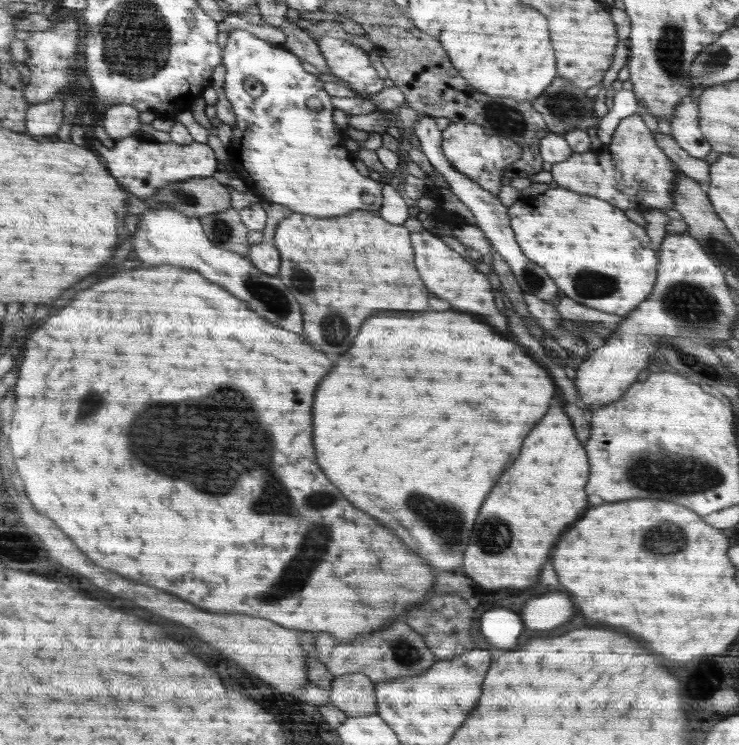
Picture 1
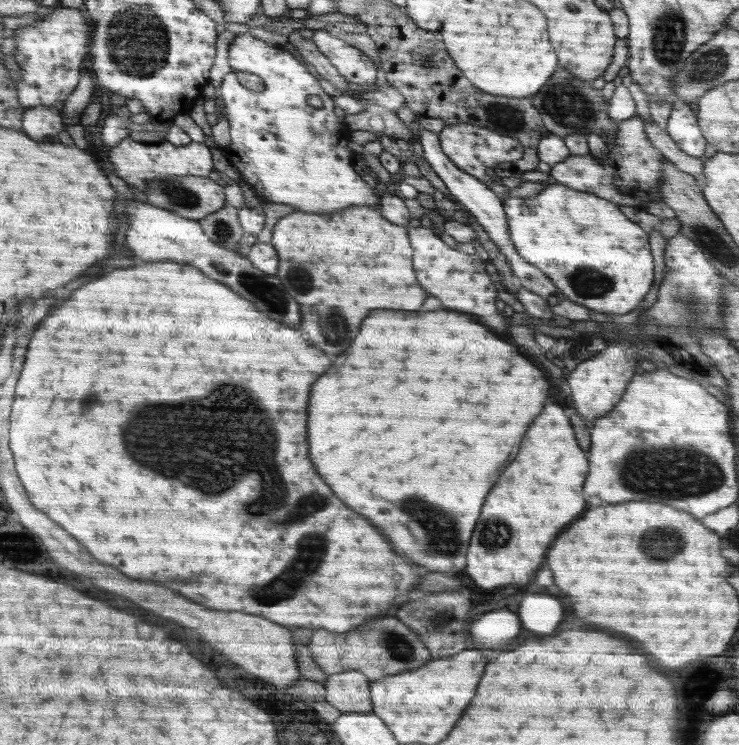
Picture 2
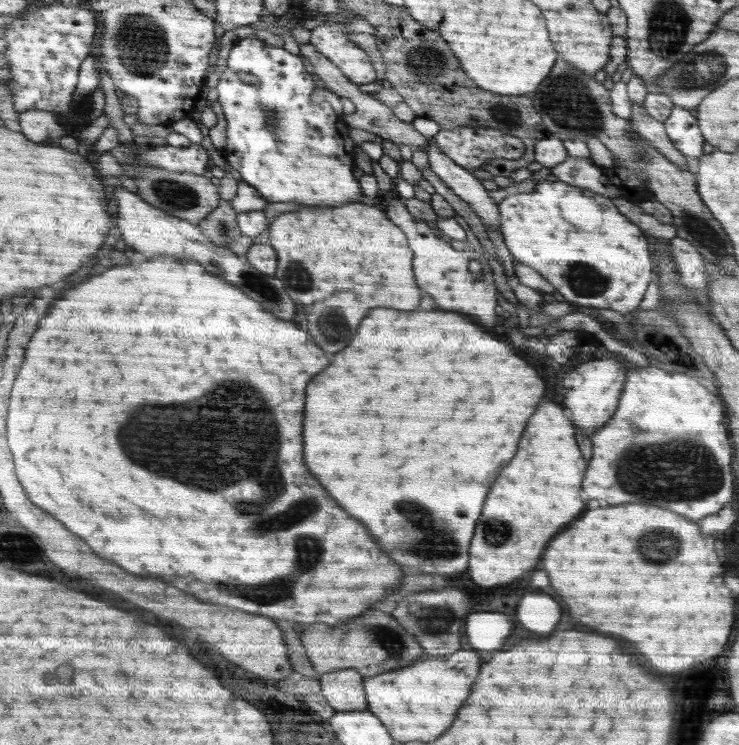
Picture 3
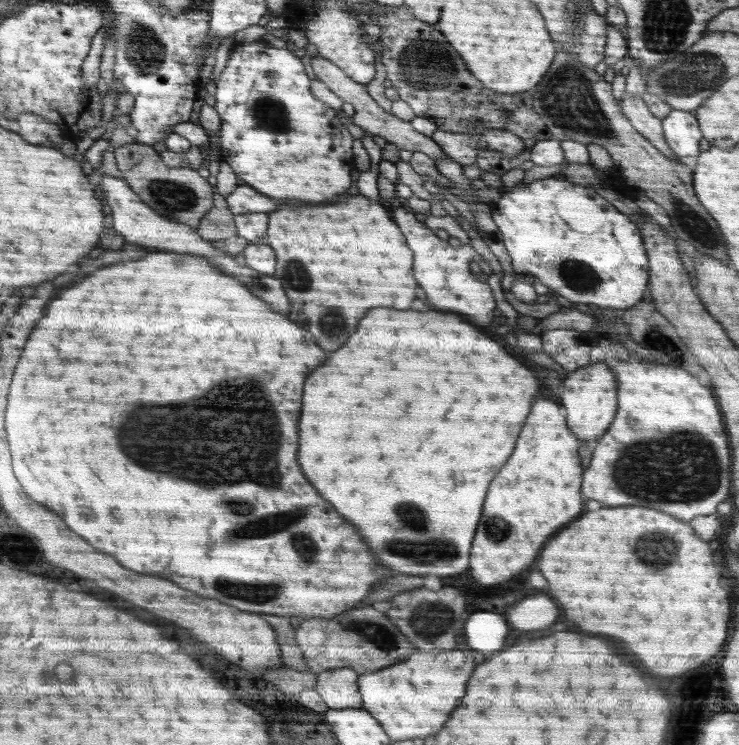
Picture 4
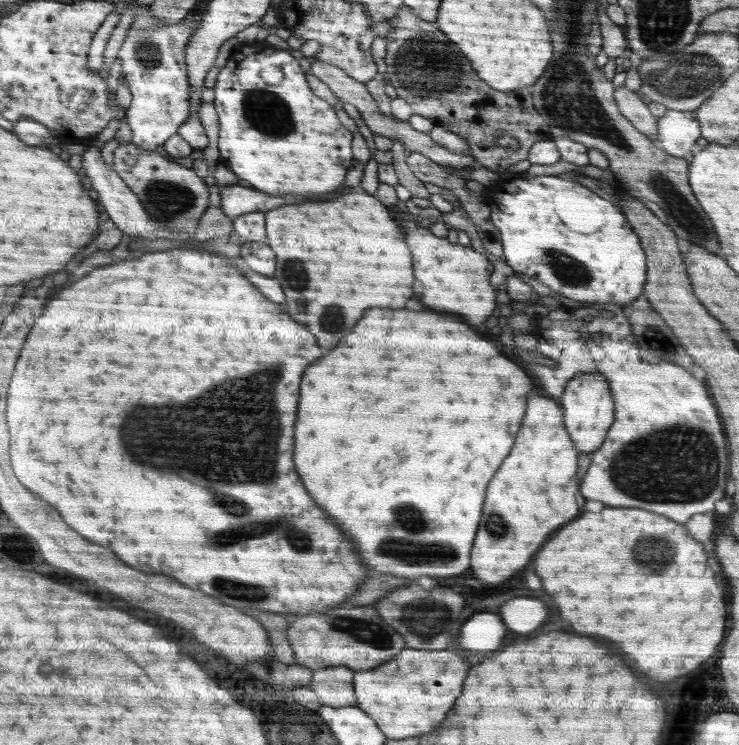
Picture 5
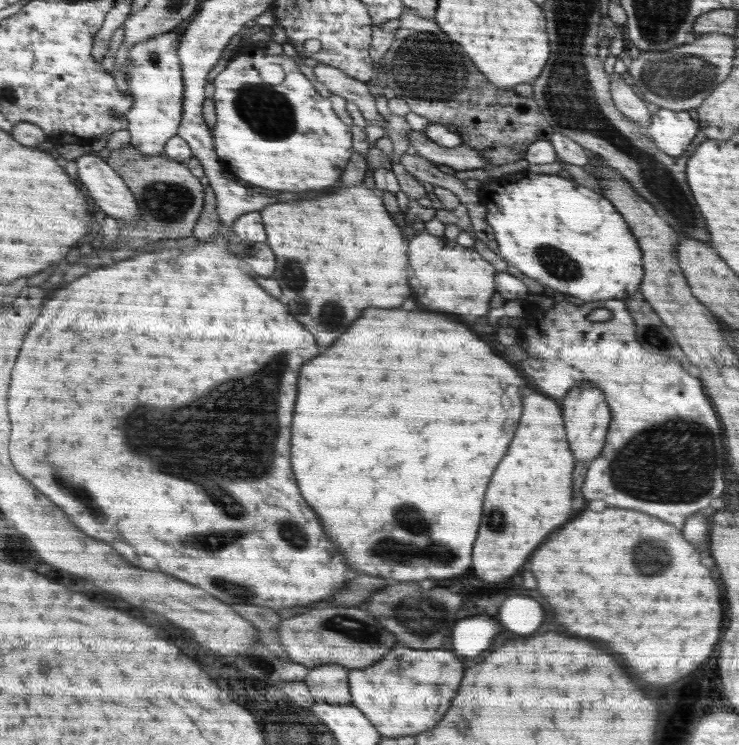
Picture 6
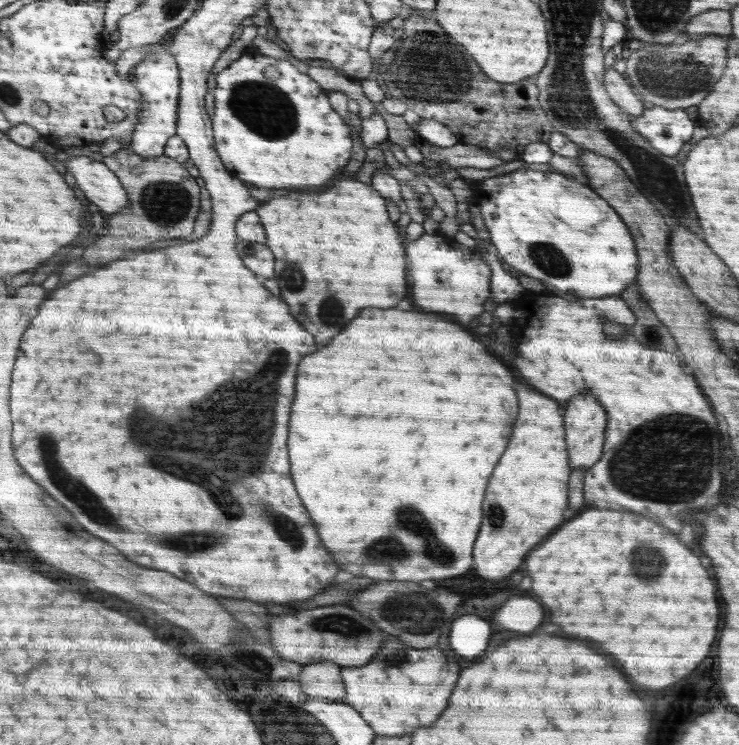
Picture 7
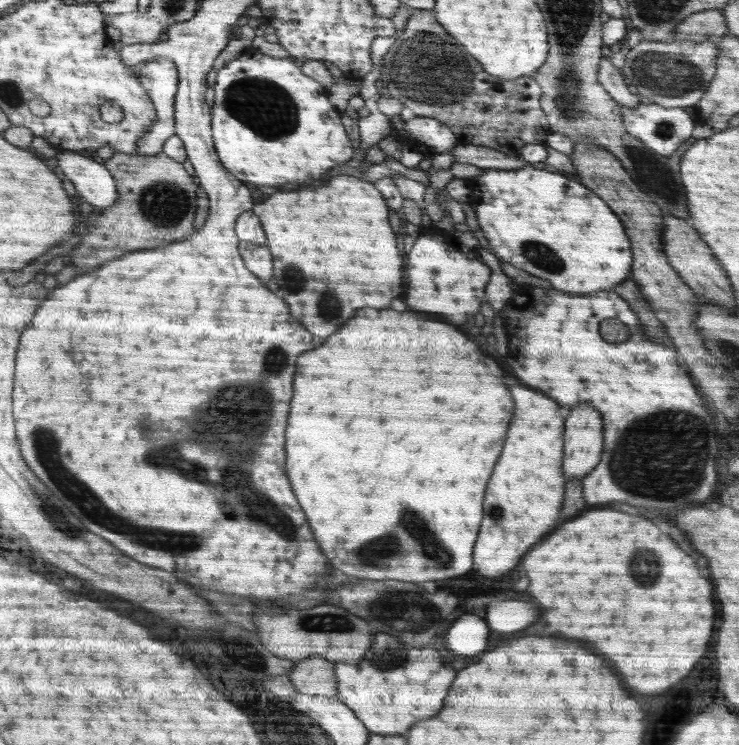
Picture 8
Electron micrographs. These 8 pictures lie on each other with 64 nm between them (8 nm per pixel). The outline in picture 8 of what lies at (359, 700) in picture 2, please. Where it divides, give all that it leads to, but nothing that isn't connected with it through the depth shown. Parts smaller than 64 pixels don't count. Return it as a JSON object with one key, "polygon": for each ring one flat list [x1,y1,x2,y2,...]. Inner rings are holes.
{"polygon":[[320,656,294,661,288,676,297,692,310,696,337,696,339,691,335,664]]}

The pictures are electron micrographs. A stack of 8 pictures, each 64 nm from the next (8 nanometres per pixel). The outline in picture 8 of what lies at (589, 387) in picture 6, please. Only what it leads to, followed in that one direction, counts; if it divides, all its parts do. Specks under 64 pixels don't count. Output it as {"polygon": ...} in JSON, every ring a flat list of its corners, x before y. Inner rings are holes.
{"polygon":[[580,403,580,406,572,407,572,416,568,416,568,452,564,452,564,476,580,480,582,476,588,476,602,460,603,454,603,415,599,409,591,404]]}

